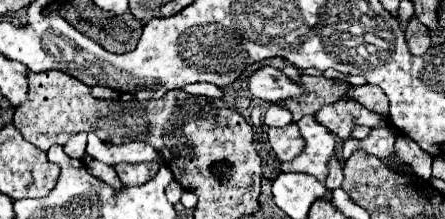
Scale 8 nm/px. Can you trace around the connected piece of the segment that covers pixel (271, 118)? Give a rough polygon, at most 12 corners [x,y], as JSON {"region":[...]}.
{"region":[[273,104],[265,112],[267,126],[285,126],[291,118],[283,116],[283,106]]}

